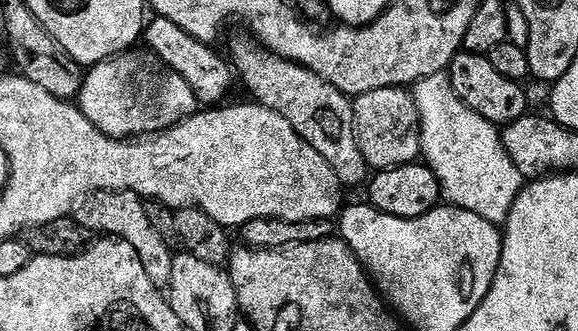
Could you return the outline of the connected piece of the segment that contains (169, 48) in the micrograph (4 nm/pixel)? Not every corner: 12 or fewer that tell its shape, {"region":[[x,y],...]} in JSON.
{"region":[[161,16],[142,40],[190,84],[200,106],[220,106],[234,69],[213,45]]}

